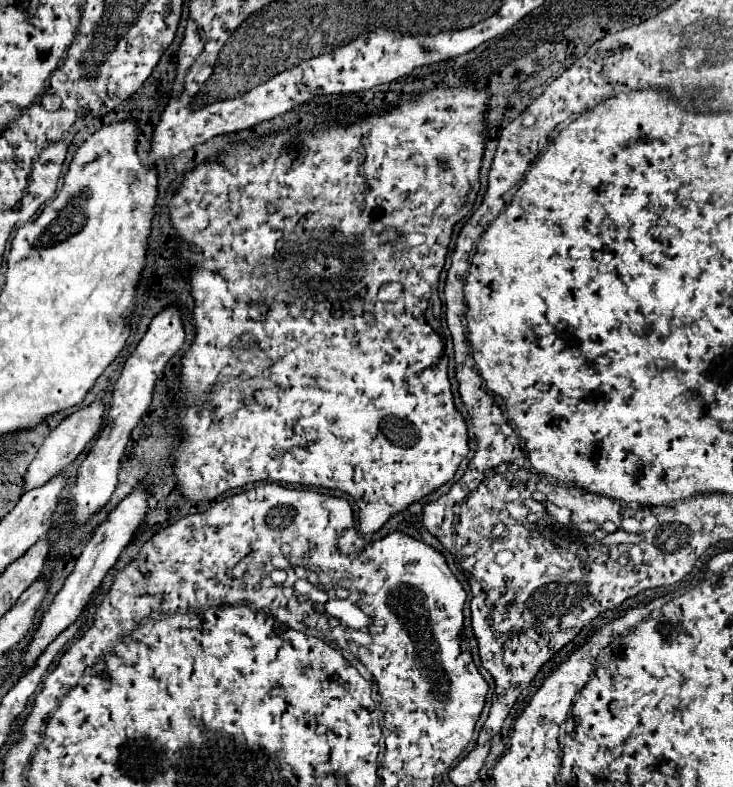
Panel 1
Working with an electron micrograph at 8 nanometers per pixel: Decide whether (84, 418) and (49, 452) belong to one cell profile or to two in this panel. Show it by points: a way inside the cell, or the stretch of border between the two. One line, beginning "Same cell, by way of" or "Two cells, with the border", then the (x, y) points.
Same cell, by way of (64, 432)

